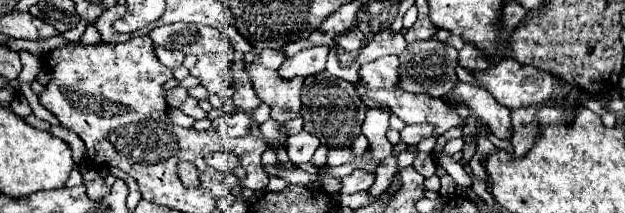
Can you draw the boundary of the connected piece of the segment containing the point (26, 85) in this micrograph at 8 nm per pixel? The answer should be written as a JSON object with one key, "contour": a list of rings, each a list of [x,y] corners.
{"contour":[[[22,50],[18,53],[23,66],[20,75],[18,75],[18,93],[26,97],[26,101],[28,101],[30,107],[32,107],[32,113],[34,113],[38,119],[48,121],[50,125],[58,125],[58,119],[56,119],[50,111],[46,111],[46,109],[40,105],[38,95],[34,95],[34,91],[32,91],[32,87],[30,87],[32,81],[38,77],[38,73],[42,70],[40,59],[28,53],[28,51]]]}

